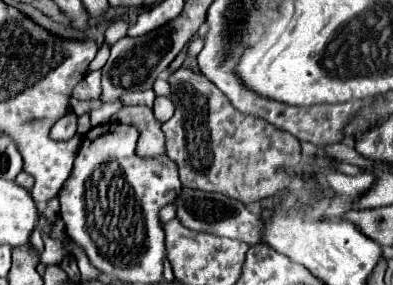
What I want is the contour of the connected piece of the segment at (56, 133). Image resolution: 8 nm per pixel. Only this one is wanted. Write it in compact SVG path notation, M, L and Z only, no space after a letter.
M68 112L64 118L60 118L60 120L54 124L50 136L52 136L54 140L68 140L68 138L72 138L72 136L76 134L76 128L78 128L78 116L72 114L72 112Z

